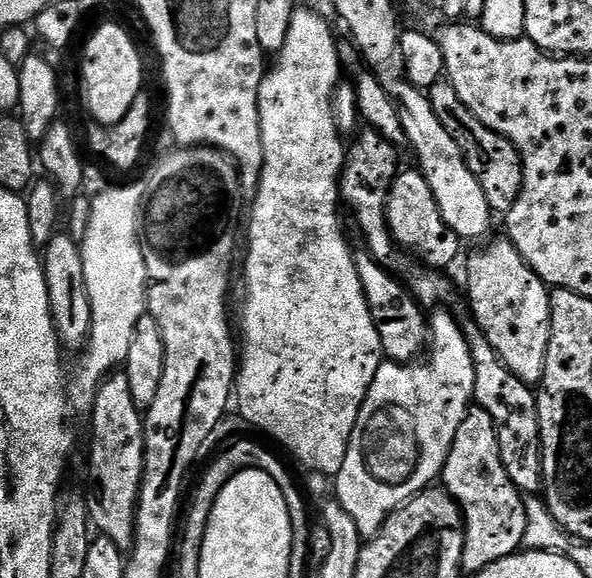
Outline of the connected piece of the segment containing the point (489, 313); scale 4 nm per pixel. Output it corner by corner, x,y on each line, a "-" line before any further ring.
507,237
501,239
490,238
482,251
477,251
469,259
469,307
473,310
472,322
479,325
479,329
487,337
491,349
519,377
519,381
530,385
540,384
543,369
547,365
547,345
551,337
549,328
549,296
550,288
523,261
519,249

